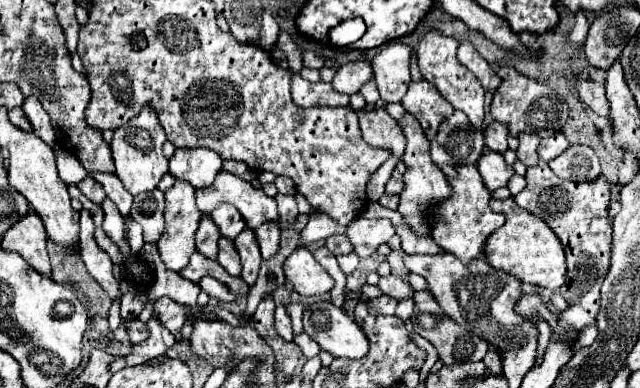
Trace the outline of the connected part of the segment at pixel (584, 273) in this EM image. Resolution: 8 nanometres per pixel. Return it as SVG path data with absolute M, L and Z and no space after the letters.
M543 160L537 166L527 168L525 178L527 186L515 196L517 204L527 212L539 216L557 234L567 256L567 282L563 288L559 288L561 296L567 300L567 310L559 312L559 326L563 326L563 334L567 334L567 330L575 330L575 334L579 334L585 326L595 324L595 316L599 312L599 290L609 270L609 182L603 176L591 182L561 180L551 172L551 168Z

